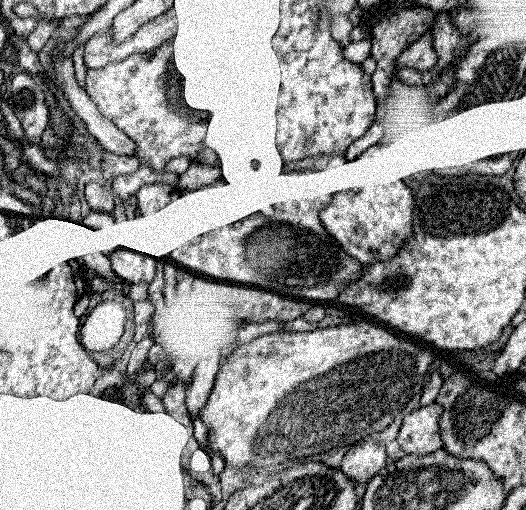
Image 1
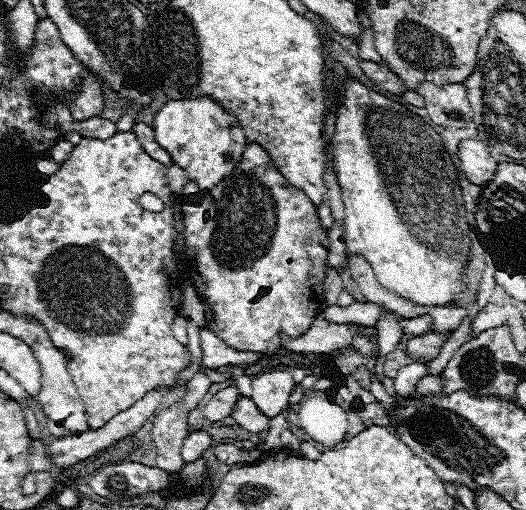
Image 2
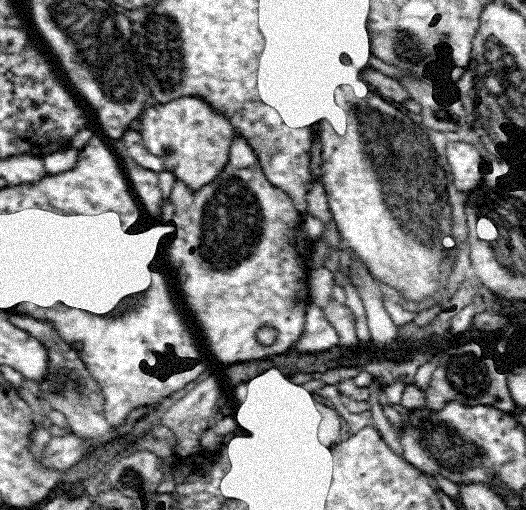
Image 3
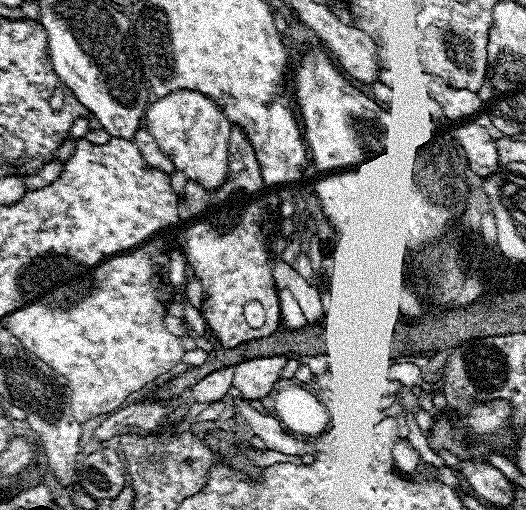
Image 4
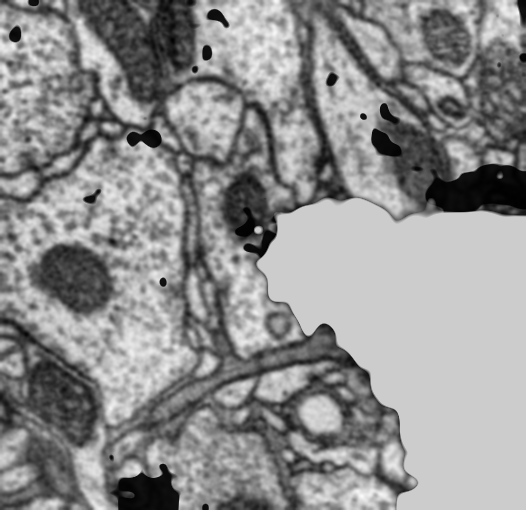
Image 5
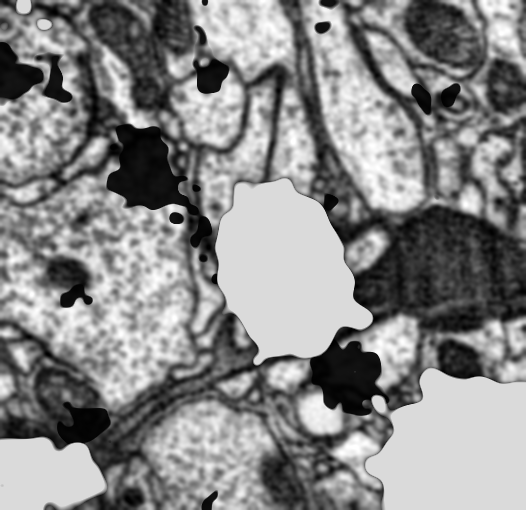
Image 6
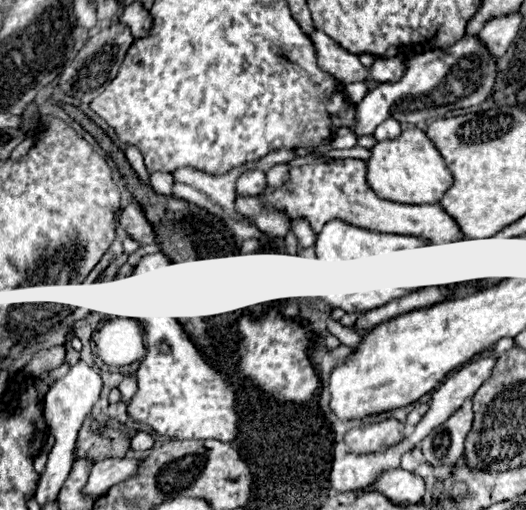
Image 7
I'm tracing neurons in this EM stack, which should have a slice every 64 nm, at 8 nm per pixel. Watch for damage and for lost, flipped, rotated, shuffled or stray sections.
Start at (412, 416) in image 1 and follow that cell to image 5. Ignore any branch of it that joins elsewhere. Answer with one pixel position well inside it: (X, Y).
(439, 87)

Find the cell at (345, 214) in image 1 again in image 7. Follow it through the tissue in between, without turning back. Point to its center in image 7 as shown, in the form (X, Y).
(409, 170)

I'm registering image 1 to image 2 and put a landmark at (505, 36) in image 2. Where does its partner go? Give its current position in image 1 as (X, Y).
(490, 486)

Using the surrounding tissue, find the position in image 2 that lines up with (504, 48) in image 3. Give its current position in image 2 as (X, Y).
(509, 45)

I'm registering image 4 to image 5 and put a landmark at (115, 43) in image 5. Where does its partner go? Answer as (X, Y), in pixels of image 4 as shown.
(95, 50)

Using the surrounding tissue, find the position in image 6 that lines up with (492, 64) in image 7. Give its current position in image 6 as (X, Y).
(110, 3)

